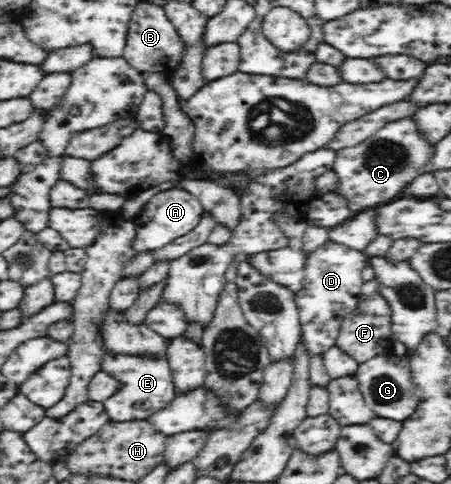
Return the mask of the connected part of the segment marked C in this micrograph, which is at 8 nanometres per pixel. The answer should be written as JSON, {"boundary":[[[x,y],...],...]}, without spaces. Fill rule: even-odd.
{"boundary":[[[410,118],[389,123],[366,141],[336,152],[337,159],[332,165],[332,170],[337,175],[334,192],[346,199],[349,210],[353,213],[391,202],[398,198],[401,189],[407,187],[424,165],[429,163],[434,147],[435,145],[421,138],[417,124]]]}

